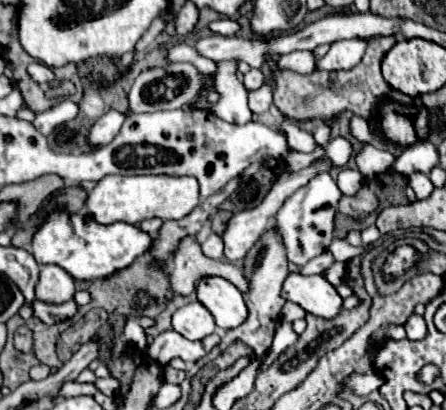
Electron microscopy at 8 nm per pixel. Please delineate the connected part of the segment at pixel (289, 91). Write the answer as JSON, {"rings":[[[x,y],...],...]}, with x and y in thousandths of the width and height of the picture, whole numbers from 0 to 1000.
{"rings":[[[839,93],[825,102],[825,122],[803,161],[789,171],[762,171],[762,176],[704,176],[691,185],[668,185],[650,171],[623,166],[619,146],[610,137],[596,137],[596,151],[619,190],[619,220],[614,220],[614,254],[619,263],[659,302],[673,302],[664,293],[726,293],[744,302],[771,268],[807,273],[812,288],[834,293],[852,263],[857,244],[874,244],[874,210],[852,180],[852,151],[861,132],[883,112],[892,93]]]}

